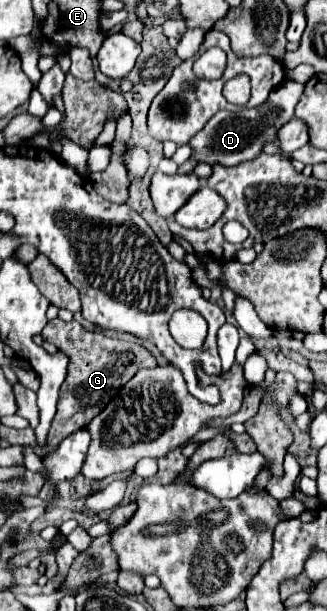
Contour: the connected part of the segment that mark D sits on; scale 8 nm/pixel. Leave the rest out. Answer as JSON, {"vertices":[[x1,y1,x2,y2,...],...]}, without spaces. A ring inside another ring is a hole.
{"vertices":[[286,80,286,82,282,82,282,86,276,86,270,92,268,100,258,108,250,108,250,110,244,108,244,110,238,110,238,112,226,112,226,110,218,112,190,140,192,156,190,156,190,160,186,160,178,168,178,172,182,172,182,174,192,172,198,162,206,162,210,166,214,166,214,164,238,166,240,162,254,160,262,152,266,142,276,140,276,132,280,130,280,126,286,124,294,116,294,106,298,104,298,98,302,96,302,90,304,90,304,84]]}

